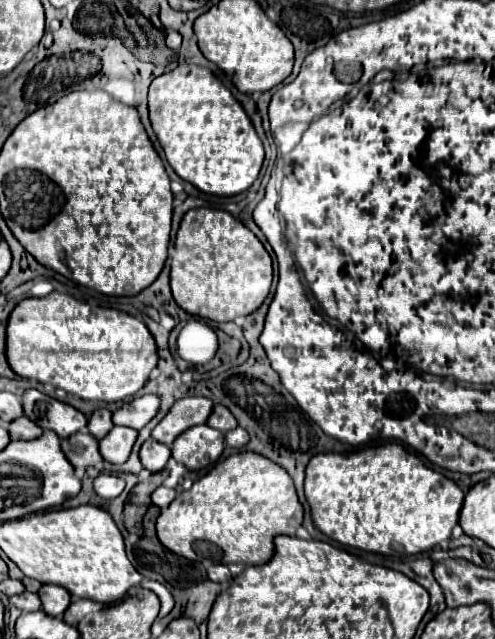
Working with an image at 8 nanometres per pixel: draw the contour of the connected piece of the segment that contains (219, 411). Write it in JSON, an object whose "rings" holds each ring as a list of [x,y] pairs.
{"rings":[[[216,404],[212,414],[210,414],[210,418],[208,418],[208,426],[212,426],[212,428],[216,428],[216,430],[226,434],[226,432],[234,430],[238,424],[236,424],[236,418],[232,416],[232,412],[226,406]]]}

